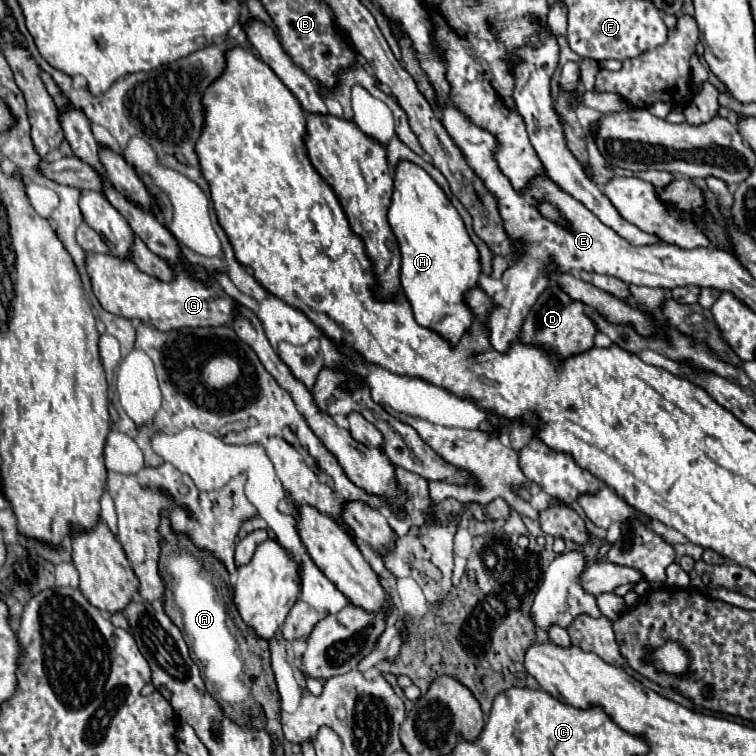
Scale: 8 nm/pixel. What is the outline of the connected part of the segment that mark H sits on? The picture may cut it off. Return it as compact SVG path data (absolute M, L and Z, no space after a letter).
M398 161L394 169L394 193L388 223L400 247L400 285L422 327L430 327L456 343L472 323L464 307L464 291L478 285L480 255L470 241L464 221L438 183L418 165Z

